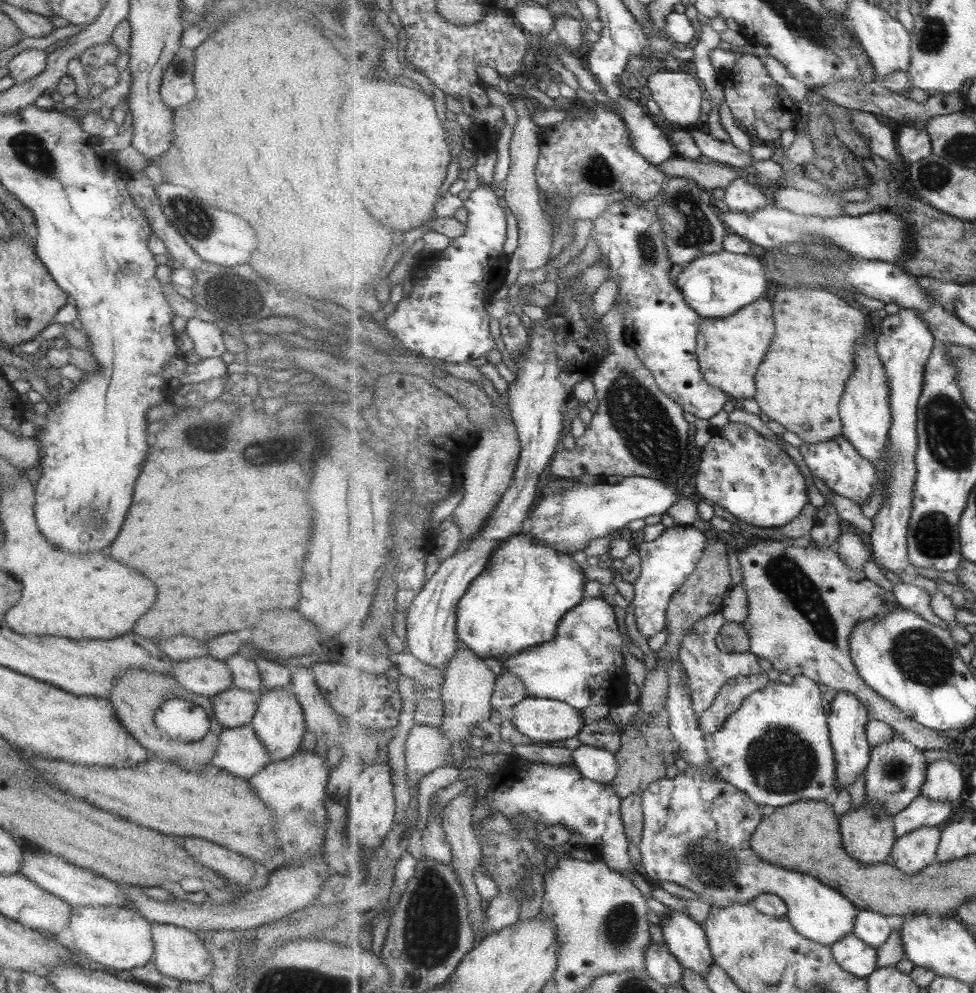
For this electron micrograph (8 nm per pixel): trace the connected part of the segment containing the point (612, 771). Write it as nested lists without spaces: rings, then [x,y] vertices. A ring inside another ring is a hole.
[[[581,744],[573,750],[573,762],[586,777],[603,783],[612,783],[619,772],[616,754],[595,746]]]

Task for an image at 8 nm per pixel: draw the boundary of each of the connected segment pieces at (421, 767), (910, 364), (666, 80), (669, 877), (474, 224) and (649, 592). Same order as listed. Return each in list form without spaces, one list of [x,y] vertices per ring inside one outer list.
[[[417,726],[411,728],[405,742],[407,783],[417,786],[420,780],[439,767],[458,763],[451,756],[453,742],[443,736],[440,727]]]
[[[901,308],[884,318],[881,323],[881,334],[877,337],[877,346],[881,360],[885,364],[885,372],[889,374],[889,388],[892,389],[893,424],[889,435],[893,457],[887,475],[885,487],[885,503],[879,515],[872,520],[873,531],[870,536],[873,555],[877,567],[885,567],[892,573],[899,574],[909,564],[908,531],[914,507],[914,488],[916,485],[917,450],[919,437],[917,420],[919,420],[918,402],[923,394],[925,366],[938,344],[936,336],[928,322],[915,309]]]
[[[662,70],[650,77],[648,88],[670,127],[695,126],[698,123],[706,93],[692,72]]]
[[[688,765],[683,773],[677,776],[657,780],[641,794],[644,805],[643,838],[641,838],[641,855],[646,874],[663,882],[677,882],[681,886],[691,888],[697,894],[710,894],[711,904],[720,908],[734,904],[752,904],[759,895],[771,893],[777,895],[787,903],[787,918],[803,936],[817,941],[819,944],[835,945],[845,935],[855,930],[855,920],[861,911],[844,893],[829,885],[821,884],[813,876],[805,876],[799,872],[791,872],[779,866],[767,864],[751,850],[751,836],[763,820],[763,814],[747,792],[735,788],[721,776],[715,776],[718,771],[703,772],[701,768]]]
[[[480,185],[472,192],[470,198],[465,201],[464,207],[468,210],[467,231],[459,238],[454,238],[449,248],[442,250],[441,254],[435,254],[433,265],[425,268],[428,275],[419,276],[419,284],[415,284],[415,290],[399,301],[399,304],[390,309],[390,315],[386,322],[386,328],[393,334],[405,349],[424,354],[427,358],[437,358],[443,362],[471,362],[491,352],[497,342],[491,334],[491,320],[493,317],[487,311],[486,306],[493,300],[493,294],[497,294],[505,285],[503,276],[497,276],[499,266],[505,266],[508,260],[505,254],[505,242],[508,240],[508,216],[506,211],[499,207],[499,198],[495,194],[492,185]]]
[[[678,525],[666,528],[660,537],[640,546],[641,577],[634,584],[635,595],[633,600],[634,616],[637,629],[646,639],[657,632],[663,632],[667,627],[669,605],[683,584],[687,584],[693,571],[705,555],[708,548],[706,532],[697,530],[691,525]]]

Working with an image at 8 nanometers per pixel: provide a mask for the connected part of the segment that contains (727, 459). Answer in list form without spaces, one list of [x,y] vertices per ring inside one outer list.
[[[730,422],[716,428],[711,442],[702,449],[700,462],[696,476],[699,497],[724,507],[740,522],[761,528],[783,528],[796,520],[809,504],[807,482],[795,461],[781,445],[767,440],[747,424]]]

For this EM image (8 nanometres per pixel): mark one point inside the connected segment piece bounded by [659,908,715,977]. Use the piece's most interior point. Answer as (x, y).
(686, 938)

